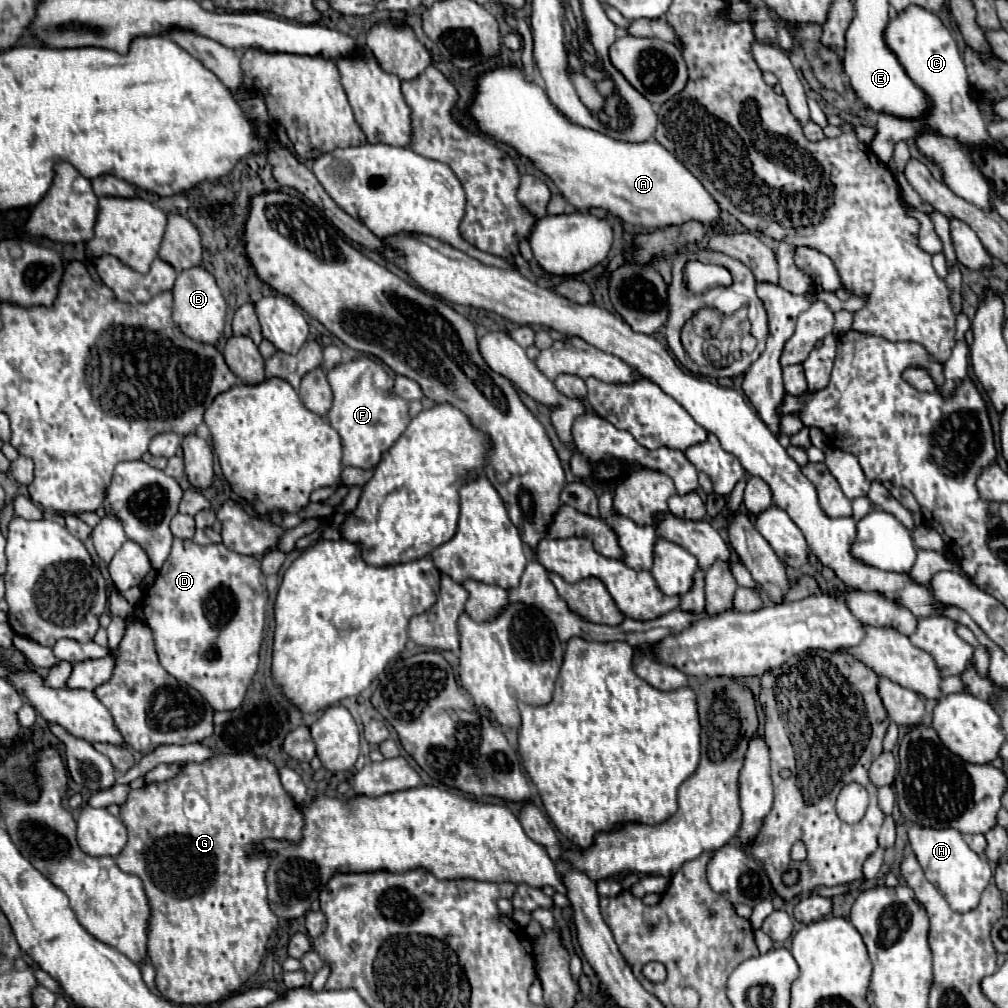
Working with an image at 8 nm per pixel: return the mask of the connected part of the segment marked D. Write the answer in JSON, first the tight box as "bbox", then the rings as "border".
{"bbox":[142,538,266,710],"border":[[[174,538],[170,556],[142,602],[142,612],[154,634],[162,668],[176,680],[198,690],[212,710],[236,710],[242,704],[248,684],[258,668],[258,654],[264,636],[264,608],[266,584],[258,558],[232,552],[224,544],[198,546],[192,540],[180,538]]]}

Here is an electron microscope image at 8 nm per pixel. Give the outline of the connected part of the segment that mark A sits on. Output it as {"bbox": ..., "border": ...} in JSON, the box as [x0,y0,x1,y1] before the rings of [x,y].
{"bbox":[468,66,720,228],"border":[[[500,66],[478,74],[474,100],[468,112],[482,134],[502,144],[508,144],[520,156],[528,158],[558,186],[560,194],[576,208],[602,208],[612,216],[624,220],[626,224],[640,228],[662,228],[670,224],[682,224],[686,220],[700,220],[704,224],[712,224],[720,214],[718,204],[712,200],[706,188],[688,172],[682,162],[676,160],[674,154],[670,154],[654,138],[644,140],[642,144],[630,144],[570,122],[550,102],[546,92],[536,82],[526,80],[524,70],[518,66]]]}

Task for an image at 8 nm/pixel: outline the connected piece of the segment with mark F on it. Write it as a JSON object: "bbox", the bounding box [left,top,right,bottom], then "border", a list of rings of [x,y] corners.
{"bbox":[328,358,410,470],"border":[[[370,358],[338,364],[328,372],[328,382],[334,394],[328,420],[342,438],[342,466],[354,466],[362,470],[376,468],[382,454],[400,438],[400,434],[410,424],[408,402],[398,398],[394,392],[394,378],[384,370],[384,366],[376,364]]]}

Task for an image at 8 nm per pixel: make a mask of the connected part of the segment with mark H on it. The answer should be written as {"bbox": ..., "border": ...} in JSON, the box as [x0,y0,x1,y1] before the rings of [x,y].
{"bbox":[908,826,992,912],"border":[[[910,826],[908,838],[912,850],[926,874],[926,878],[944,894],[946,902],[954,912],[970,912],[980,904],[980,896],[988,882],[992,880],[992,870],[986,860],[982,860],[970,846],[964,842],[962,834],[954,828],[934,830],[934,828],[920,828]]]}

